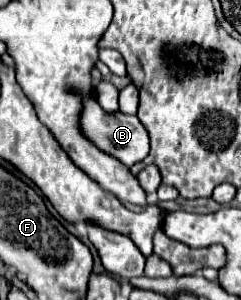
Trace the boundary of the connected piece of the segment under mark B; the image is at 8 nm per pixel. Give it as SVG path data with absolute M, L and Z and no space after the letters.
M87 91L83 93L81 97L81 103L83 103L83 109L81 109L81 115L79 115L79 127L83 131L83 135L93 143L97 145L103 153L119 159L123 165L131 167L135 165L137 161L143 161L149 153L149 133L145 131L143 123L137 119L137 115L125 115L121 111L117 113L107 113L95 99L95 93L93 91Z

